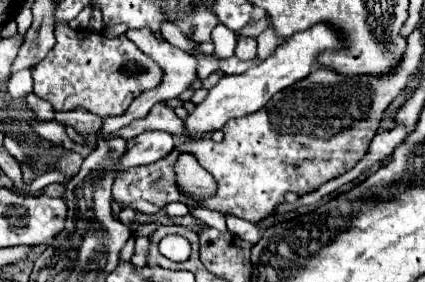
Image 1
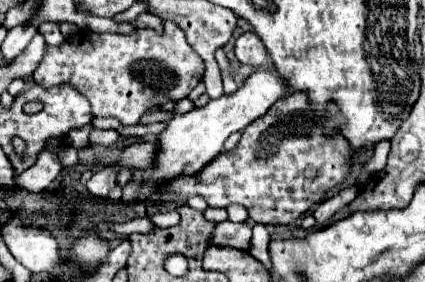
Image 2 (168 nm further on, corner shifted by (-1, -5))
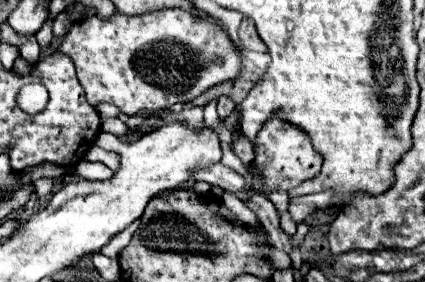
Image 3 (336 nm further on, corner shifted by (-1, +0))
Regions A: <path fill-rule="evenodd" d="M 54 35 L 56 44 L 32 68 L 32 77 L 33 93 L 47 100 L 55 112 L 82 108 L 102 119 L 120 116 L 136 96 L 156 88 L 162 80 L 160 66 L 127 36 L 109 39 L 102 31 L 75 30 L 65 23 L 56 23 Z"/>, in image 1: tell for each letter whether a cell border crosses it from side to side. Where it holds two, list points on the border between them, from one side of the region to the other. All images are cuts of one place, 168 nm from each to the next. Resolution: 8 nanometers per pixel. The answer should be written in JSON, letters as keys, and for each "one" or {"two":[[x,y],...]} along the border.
{"A":"one"}

